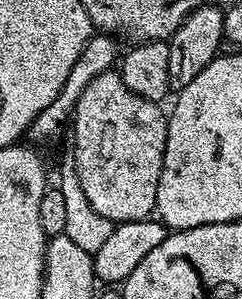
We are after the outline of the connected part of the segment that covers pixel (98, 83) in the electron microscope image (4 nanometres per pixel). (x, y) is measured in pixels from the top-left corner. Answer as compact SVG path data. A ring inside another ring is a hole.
M110 70L103 72L92 80L91 84L85 88L81 98L71 112L71 128L73 124L73 155L71 161L78 170L79 183L83 186L83 191L87 194L87 199L91 202L91 207L98 214L112 220L114 224L122 224L123 222L135 222L136 220L147 220L154 215L157 207L157 195L159 194L159 174L163 174L163 154L167 146L167 126L169 118L166 109L161 109L162 105L155 100L148 100L141 95L135 94L130 90L126 83L123 82L118 71Z

